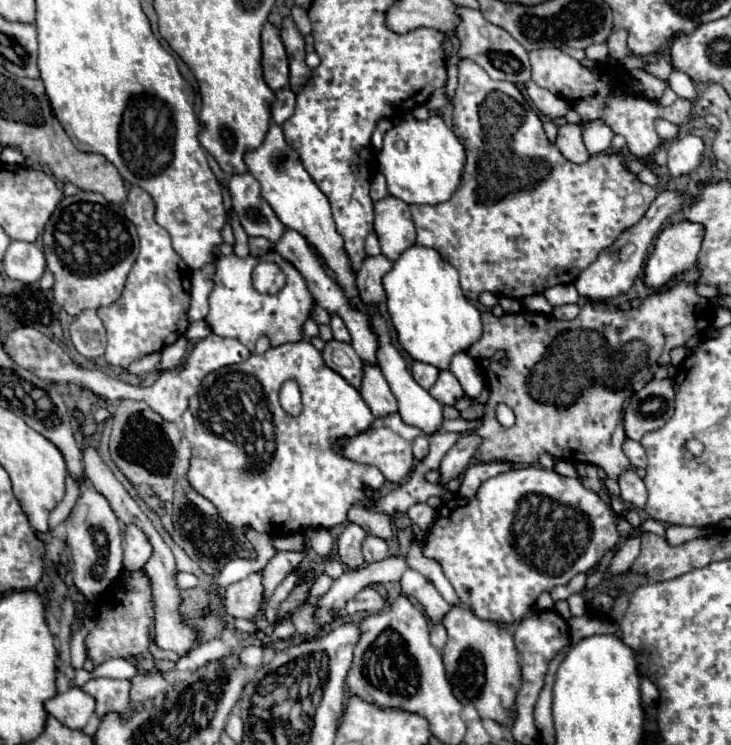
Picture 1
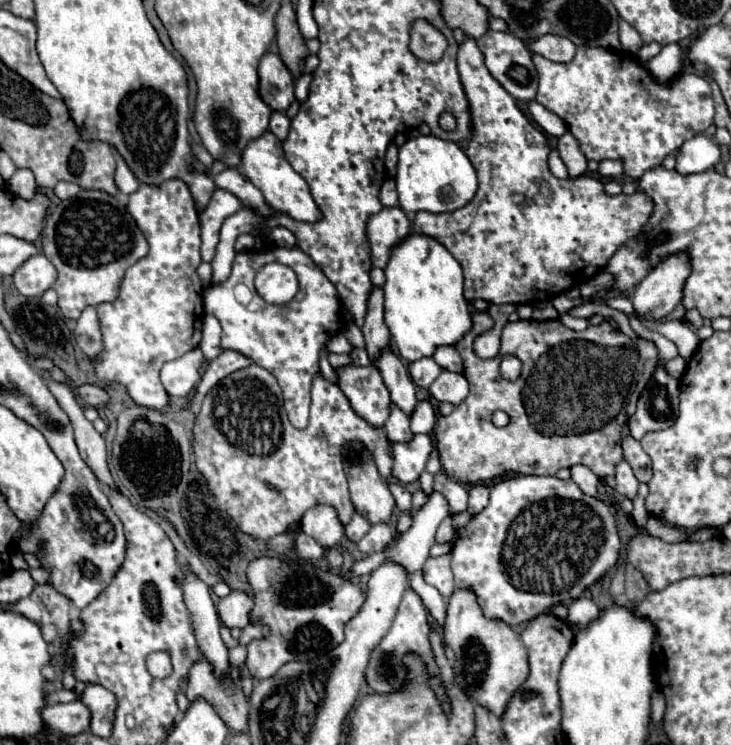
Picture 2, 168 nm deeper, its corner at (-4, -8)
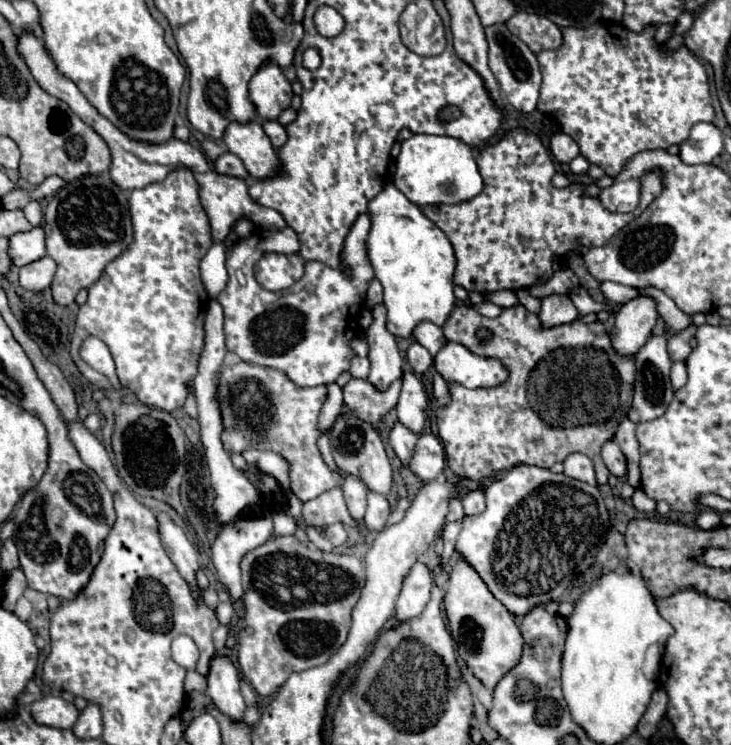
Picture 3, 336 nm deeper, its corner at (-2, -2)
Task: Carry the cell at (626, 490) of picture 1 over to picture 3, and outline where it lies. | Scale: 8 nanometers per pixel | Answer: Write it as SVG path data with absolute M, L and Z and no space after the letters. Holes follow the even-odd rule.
M608 441L602 447L602 459L606 463L606 467L610 469L610 473L618 479L626 477L626 457L622 455L620 447L616 441Z

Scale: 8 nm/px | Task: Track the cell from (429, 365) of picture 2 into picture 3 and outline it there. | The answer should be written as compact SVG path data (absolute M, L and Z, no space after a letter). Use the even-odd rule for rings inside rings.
M416 341L408 347L406 359L408 359L412 371L414 373L420 373L420 375L426 373L430 369L430 365L432 365L432 355L420 343L416 343Z

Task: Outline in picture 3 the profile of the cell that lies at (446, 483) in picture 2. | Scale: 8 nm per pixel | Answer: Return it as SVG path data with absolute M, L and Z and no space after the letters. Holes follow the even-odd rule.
M454 497L454 499L450 499L446 521L458 521L458 519L464 519L464 511L462 511L462 503L460 503L460 499Z

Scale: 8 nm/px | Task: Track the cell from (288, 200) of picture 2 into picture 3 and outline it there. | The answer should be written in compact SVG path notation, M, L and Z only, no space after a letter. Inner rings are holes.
M230 123L224 133L224 143L230 153L240 157L250 177L268 179L270 175L278 175L278 153L260 123Z

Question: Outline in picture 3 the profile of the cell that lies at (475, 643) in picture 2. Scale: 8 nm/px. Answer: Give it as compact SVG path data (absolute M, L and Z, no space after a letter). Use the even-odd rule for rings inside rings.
M460 559L450 571L444 607L450 623L450 633L458 645L460 659L464 659L474 677L492 691L496 683L518 665L518 659L522 655L524 639L518 625L514 623L514 615L510 615L506 607L498 599L494 599L486 583L464 559Z

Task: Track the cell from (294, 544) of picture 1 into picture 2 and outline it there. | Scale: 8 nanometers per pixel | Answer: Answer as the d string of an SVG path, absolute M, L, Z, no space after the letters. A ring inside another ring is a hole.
M300 533L296 537L296 551L298 551L298 557L304 559L304 561L318 561L318 559L322 559L326 555L326 549L322 545L318 545L306 533Z

